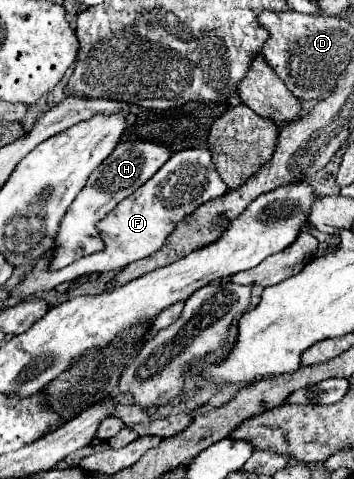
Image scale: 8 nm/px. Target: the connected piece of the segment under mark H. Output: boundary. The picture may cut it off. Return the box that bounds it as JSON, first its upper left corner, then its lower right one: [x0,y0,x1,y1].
[48,140,170,270]

